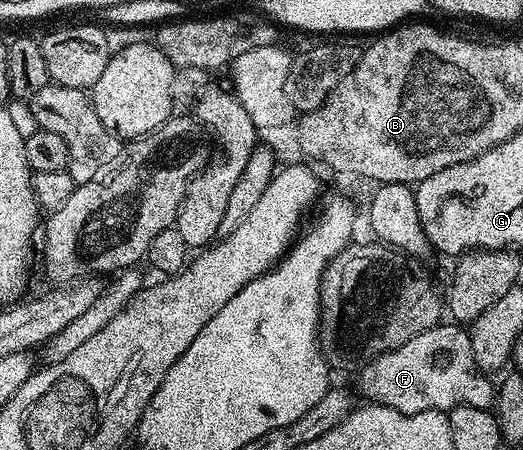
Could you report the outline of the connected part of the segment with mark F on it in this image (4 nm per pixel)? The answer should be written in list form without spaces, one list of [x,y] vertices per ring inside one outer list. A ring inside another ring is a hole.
[[[443,321],[412,337],[412,341],[376,356],[371,363],[363,363],[357,375],[357,394],[366,398],[363,400],[409,415],[425,411],[448,413],[453,407],[490,409],[496,403],[495,384],[490,384],[491,376],[480,370],[472,355],[469,330],[453,321]]]

